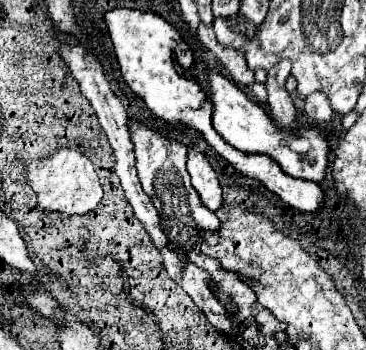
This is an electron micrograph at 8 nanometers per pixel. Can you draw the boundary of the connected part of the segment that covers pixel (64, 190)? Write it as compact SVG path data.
M59 148L47 160L33 160L31 164L25 164L25 178L37 194L37 204L47 212L81 216L93 212L103 198L103 190L91 160L71 148Z

